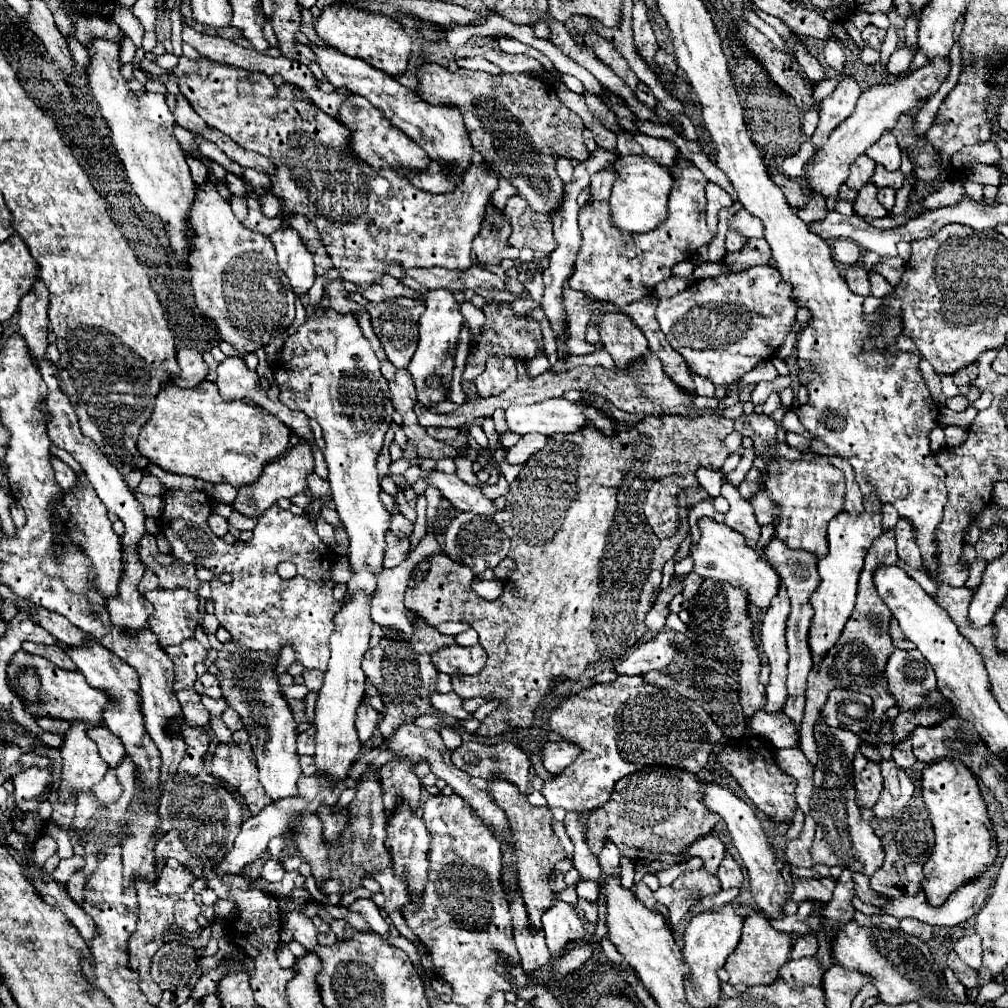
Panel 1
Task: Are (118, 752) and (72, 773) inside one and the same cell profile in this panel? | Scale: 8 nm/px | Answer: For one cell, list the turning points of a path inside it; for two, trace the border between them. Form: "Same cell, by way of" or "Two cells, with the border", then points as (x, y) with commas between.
Two cells, with the border (92, 726), (86, 732), (87, 737), (95, 741), (99, 748), (100, 756), (107, 762), (109, 768)

